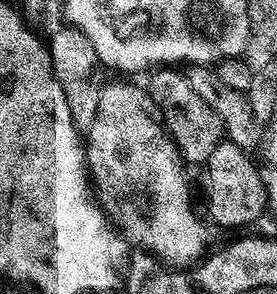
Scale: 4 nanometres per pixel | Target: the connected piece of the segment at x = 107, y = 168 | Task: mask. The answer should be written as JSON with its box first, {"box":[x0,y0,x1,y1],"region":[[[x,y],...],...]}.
{"box":[84,81,208,268],"region":[[[122,81],[126,82],[110,82],[102,86],[98,115],[84,138],[85,165],[88,170],[90,165],[99,192],[110,202],[126,206],[130,194],[142,194],[147,190],[150,193],[150,219],[142,226],[143,244],[152,253],[159,254],[163,258],[159,259],[167,267],[189,268],[207,253],[208,247],[206,226],[190,207],[190,190],[182,171],[183,159],[173,142],[164,141],[164,127],[152,113],[147,91],[133,86],[130,83],[133,81]]]}

